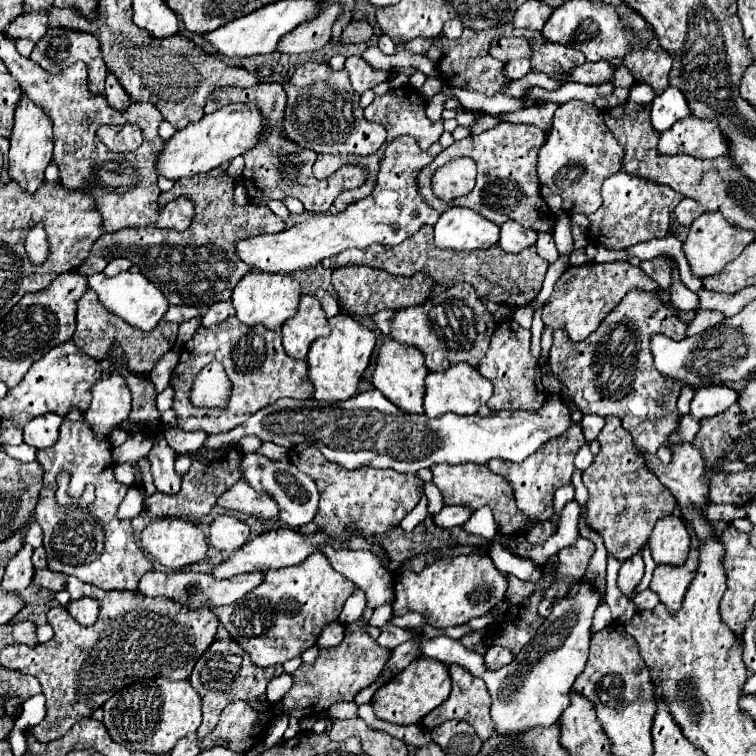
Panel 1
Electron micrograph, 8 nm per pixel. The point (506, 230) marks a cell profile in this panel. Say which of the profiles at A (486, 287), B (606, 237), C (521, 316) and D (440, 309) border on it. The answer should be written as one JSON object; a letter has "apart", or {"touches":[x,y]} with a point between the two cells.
{"A":{"touches":[511,252]},"B":"apart","C":"apart","D":"apart"}

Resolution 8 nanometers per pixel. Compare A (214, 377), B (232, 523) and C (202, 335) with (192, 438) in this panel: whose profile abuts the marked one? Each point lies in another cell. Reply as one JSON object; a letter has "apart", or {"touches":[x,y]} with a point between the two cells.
{"A":"apart","B":"apart","C":{"touches":[192,431]}}

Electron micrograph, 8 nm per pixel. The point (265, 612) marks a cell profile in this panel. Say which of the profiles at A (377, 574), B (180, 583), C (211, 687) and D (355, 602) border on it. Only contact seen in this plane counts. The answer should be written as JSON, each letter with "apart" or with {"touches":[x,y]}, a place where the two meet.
{"A":{"touches":[335,569]},"B":{"touches":[240,597]},"C":{"touches":[249,656]},"D":{"touches":[344,604]}}

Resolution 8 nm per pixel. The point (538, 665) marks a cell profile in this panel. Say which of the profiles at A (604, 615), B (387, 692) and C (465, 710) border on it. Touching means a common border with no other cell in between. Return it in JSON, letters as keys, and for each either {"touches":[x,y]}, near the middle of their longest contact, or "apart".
{"A":{"touches":[593,617]},"B":{"touches":[437,660]},"C":{"touches":[486,687]}}

